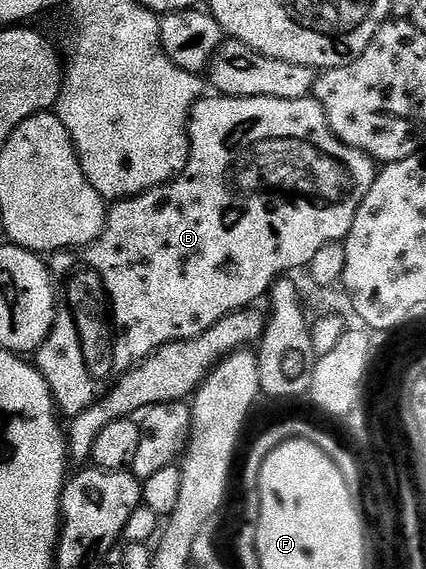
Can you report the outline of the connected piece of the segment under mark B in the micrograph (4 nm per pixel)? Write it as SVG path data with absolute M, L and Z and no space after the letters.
M202 97L192 107L192 116L188 119L188 160L182 173L160 187L143 191L141 195L113 202L109 206L108 220L100 238L86 247L57 251L51 256L50 270L56 288L56 320L52 332L46 337L39 351L35 352L34 363L40 368L42 377L46 377L57 412L61 416L77 415L97 403L111 390L112 384L120 376L125 375L143 359L148 359L162 345L179 339L193 339L206 333L222 317L251 308L255 304L252 302L263 295L265 298L271 292L272 284L285 273L296 273L292 271L298 270L299 267L300 270L307 268L308 264L314 261L314 253L318 253L322 245L339 243L347 237L350 225L354 225L358 205L362 205L362 197L366 197L366 193L370 193L370 185L374 185L377 164L366 153L337 140L335 133L330 129L322 105L314 97L294 101L274 97L208 98Z

